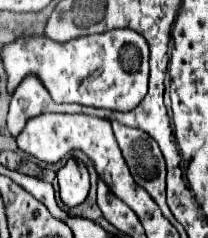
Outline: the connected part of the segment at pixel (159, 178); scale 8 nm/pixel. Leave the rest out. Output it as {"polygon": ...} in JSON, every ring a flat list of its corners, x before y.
{"polygon":[[112,121,112,129,114,129,114,137,120,145,120,151,126,159,126,165,130,169,130,173,136,177,136,183,140,187,144,187,150,197,158,203,158,207,162,209,162,213,172,221,174,217,170,215,170,209,166,205,166,167,164,167,164,157,156,145,156,141,140,131,140,129,132,129,126,127,118,121]]}

